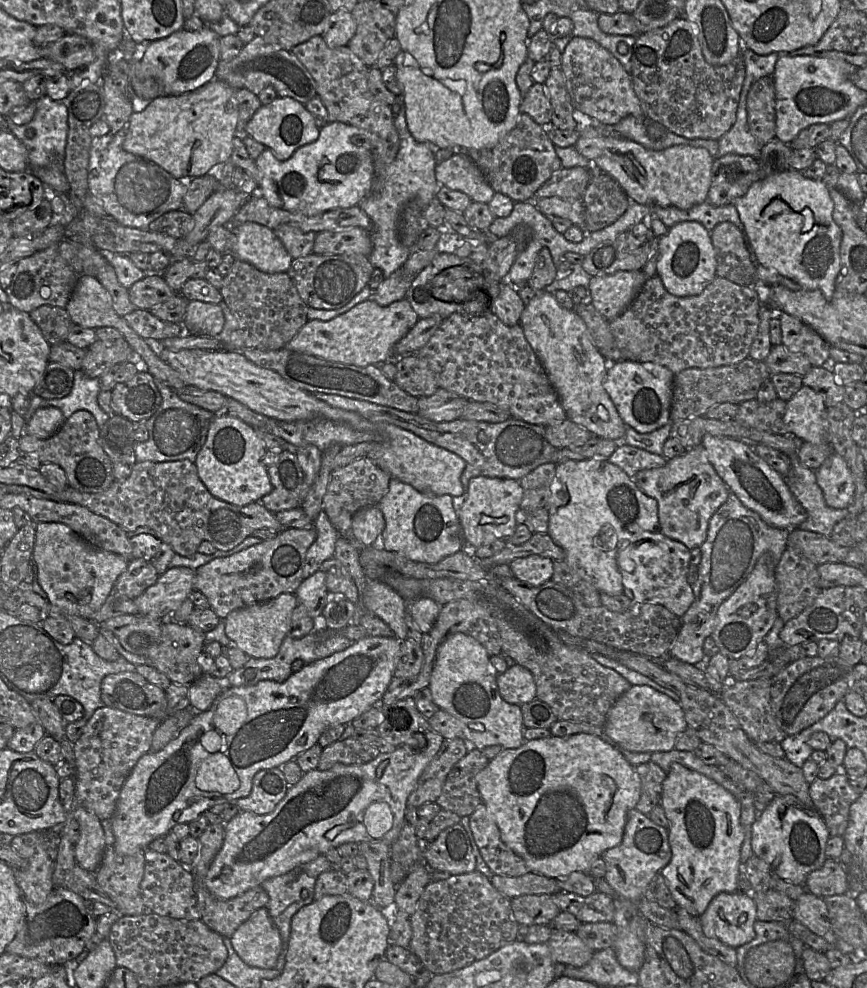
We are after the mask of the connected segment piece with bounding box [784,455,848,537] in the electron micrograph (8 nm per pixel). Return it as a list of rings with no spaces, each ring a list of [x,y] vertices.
[[[796,455],[789,456],[791,466],[784,480],[795,499],[807,513],[807,518],[798,528],[829,536],[833,526],[848,514],[847,508],[829,507],[817,484],[815,471],[803,466]]]

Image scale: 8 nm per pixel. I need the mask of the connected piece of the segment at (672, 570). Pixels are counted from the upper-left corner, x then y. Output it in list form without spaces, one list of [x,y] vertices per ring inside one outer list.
[[[645,531],[631,542],[626,542],[616,534],[616,545],[610,550],[616,550],[617,556],[628,557],[635,563],[633,572],[621,572],[623,594],[630,598],[630,605],[636,602],[650,602],[664,606],[678,617],[684,615],[694,601],[693,589],[688,583],[691,551],[687,546],[669,538],[661,531]]]

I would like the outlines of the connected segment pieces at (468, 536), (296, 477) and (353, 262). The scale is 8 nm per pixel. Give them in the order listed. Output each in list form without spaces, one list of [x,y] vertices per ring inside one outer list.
[[[486,476],[471,478],[460,509],[459,520],[464,541],[478,548],[496,540],[509,539],[520,522],[522,497],[523,488],[518,480]]]
[[[287,445],[278,461],[267,468],[272,491],[262,497],[260,503],[273,513],[300,508],[302,503],[304,471],[294,448],[296,447]]]
[[[311,253],[292,260],[287,274],[308,307],[332,310],[349,303],[369,282],[374,266],[369,256],[323,255]]]

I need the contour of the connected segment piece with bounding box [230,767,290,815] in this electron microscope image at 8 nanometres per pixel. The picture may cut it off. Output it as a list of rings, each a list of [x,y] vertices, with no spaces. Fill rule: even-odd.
[[[280,767],[263,769],[254,775],[251,793],[230,804],[234,804],[241,811],[258,815],[269,814],[285,797],[289,788]]]

